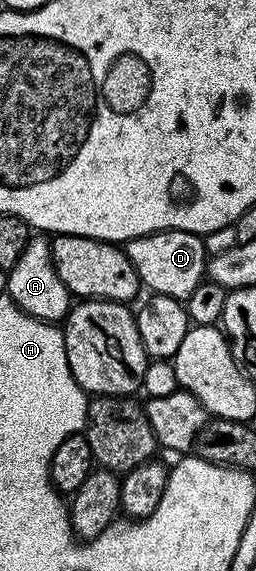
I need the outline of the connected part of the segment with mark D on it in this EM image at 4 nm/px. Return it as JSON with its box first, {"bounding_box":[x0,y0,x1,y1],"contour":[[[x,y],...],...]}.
{"bounding_box":[125,229,208,302],"contour":[[[165,229],[159,233],[149,233],[143,237],[133,237],[125,242],[126,260],[136,267],[136,275],[143,286],[150,288],[151,294],[168,295],[172,299],[185,302],[192,291],[206,277],[208,252],[201,236],[197,233]]]}

